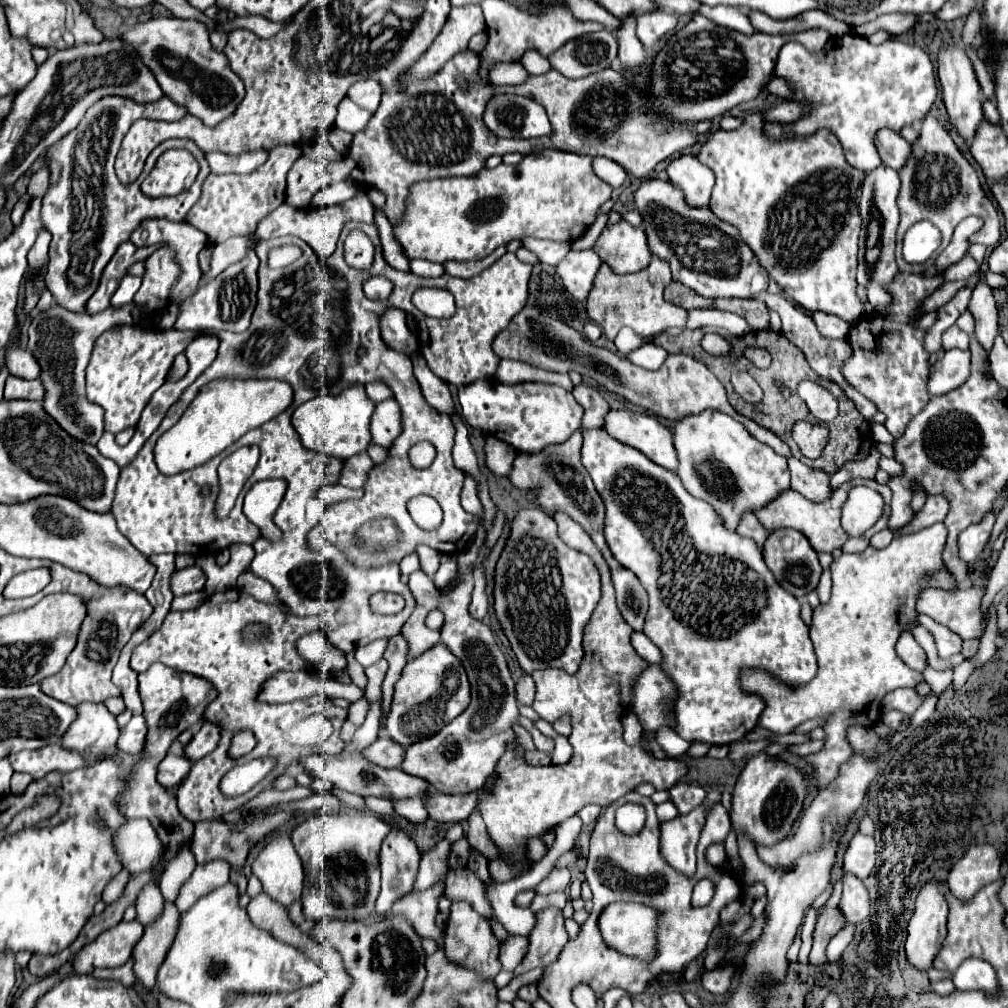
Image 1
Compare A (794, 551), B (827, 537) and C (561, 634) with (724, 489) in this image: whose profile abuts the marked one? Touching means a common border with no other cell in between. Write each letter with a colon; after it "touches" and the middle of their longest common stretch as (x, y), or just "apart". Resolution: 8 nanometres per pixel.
A: apart
B: touches (772, 500)
C: apart

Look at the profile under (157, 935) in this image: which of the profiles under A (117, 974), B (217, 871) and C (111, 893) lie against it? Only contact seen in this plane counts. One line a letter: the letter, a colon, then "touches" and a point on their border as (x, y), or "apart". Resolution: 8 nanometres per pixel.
A: touches (133, 969)
B: touches (176, 907)
C: apart

